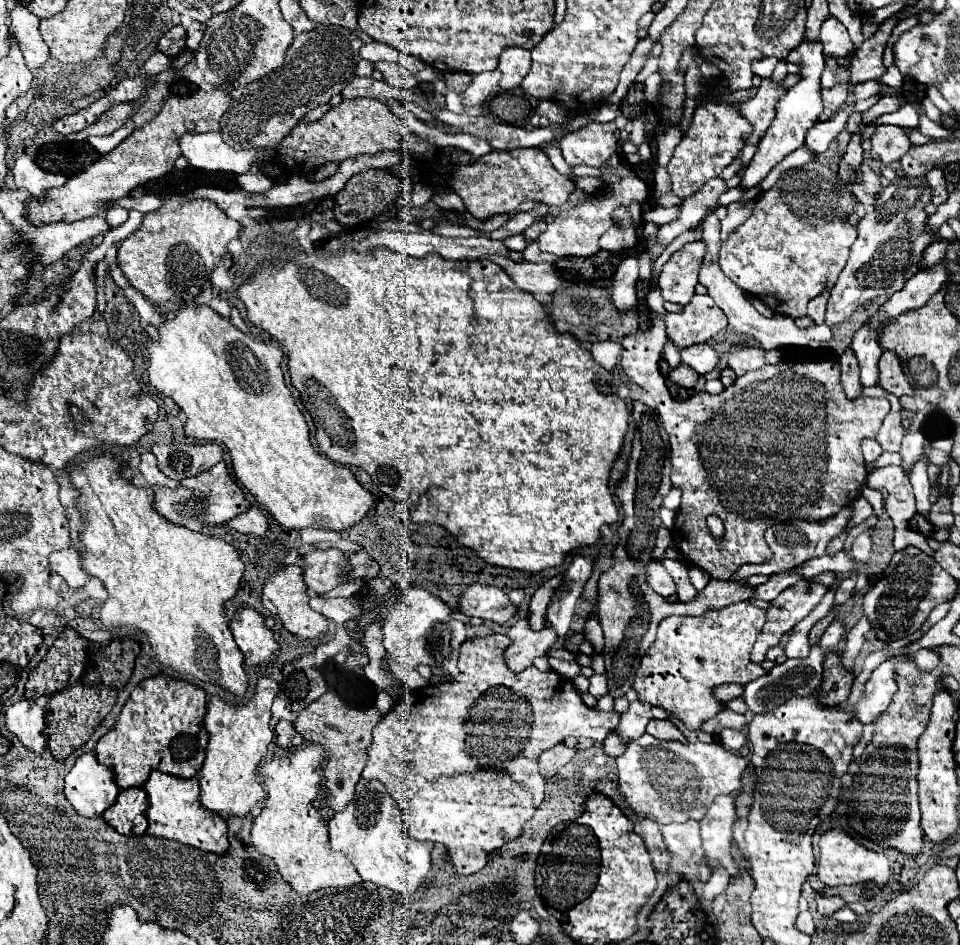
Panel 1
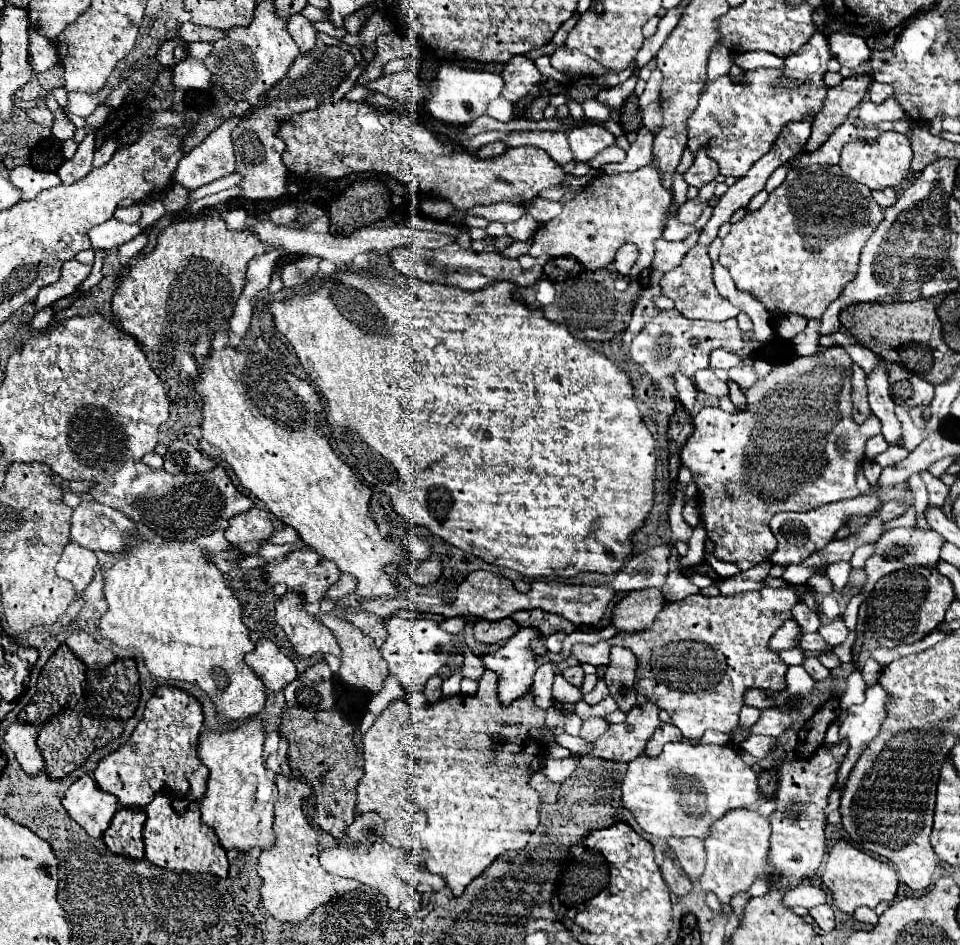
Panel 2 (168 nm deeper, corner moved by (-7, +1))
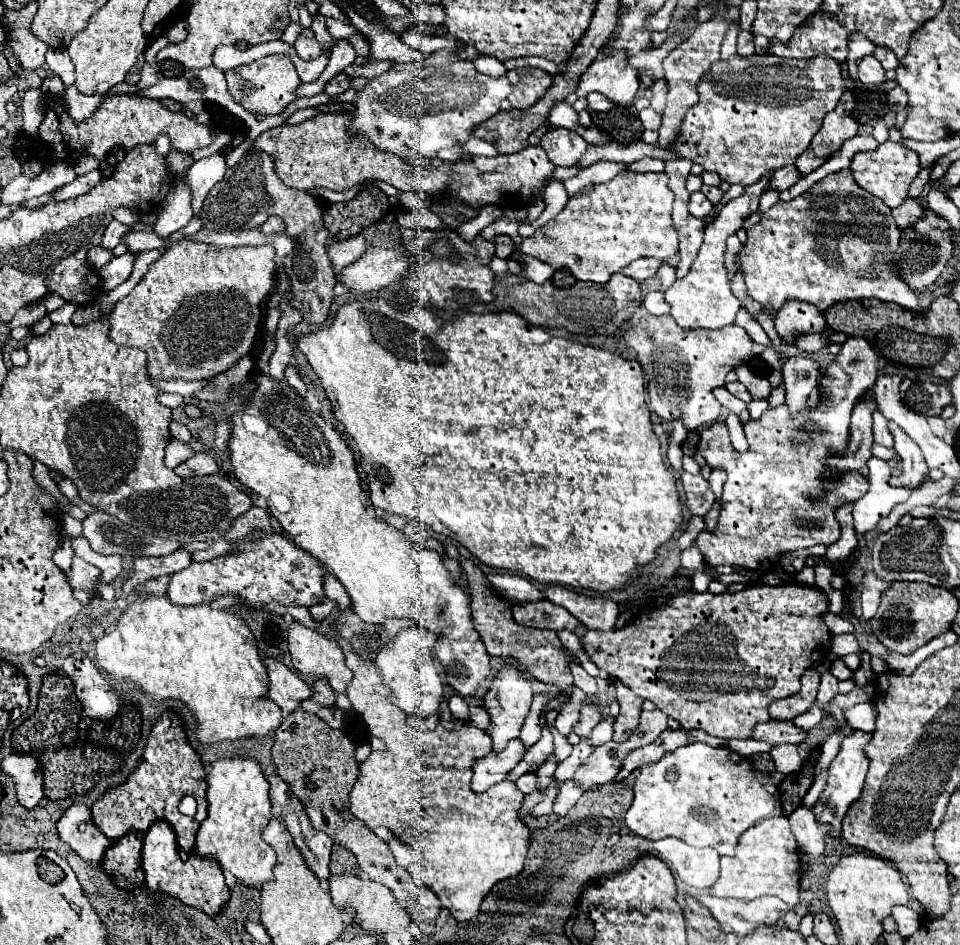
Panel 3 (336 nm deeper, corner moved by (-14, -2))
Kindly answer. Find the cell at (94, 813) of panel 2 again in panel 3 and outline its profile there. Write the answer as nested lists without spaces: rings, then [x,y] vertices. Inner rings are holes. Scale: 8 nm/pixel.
[[[73,803],[57,821],[57,831],[87,861],[101,861],[105,849],[113,843],[99,833],[99,827],[91,821],[91,809],[85,803]]]

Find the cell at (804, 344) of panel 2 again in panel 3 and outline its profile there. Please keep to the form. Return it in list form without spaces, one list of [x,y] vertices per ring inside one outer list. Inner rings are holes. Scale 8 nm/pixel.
[[[791,355],[783,365],[783,379],[787,389],[787,405],[791,413],[797,413],[809,403],[809,397],[817,389],[821,365],[809,355]]]

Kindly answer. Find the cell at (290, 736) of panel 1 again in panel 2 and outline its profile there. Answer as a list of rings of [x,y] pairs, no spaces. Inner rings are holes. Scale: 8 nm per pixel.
[[[284,738],[280,740],[280,746],[278,746],[278,750],[276,752],[272,752],[270,754],[270,758],[266,758],[266,766],[272,770],[272,772],[276,772],[276,774],[282,774],[284,778],[288,778],[288,776],[292,776],[292,770],[290,770],[290,766],[288,766],[288,758],[286,758],[286,748],[288,748],[288,744],[284,742]]]

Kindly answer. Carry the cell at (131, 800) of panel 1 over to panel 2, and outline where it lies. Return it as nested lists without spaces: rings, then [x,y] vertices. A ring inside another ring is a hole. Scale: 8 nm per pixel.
[[[120,808],[112,820],[112,826],[104,832],[104,844],[112,854],[126,856],[130,860],[144,858],[142,826],[146,814],[134,808]]]

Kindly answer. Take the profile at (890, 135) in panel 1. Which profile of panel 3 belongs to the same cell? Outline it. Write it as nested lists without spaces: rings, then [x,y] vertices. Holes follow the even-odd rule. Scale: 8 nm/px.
[[[885,141],[883,145],[879,145],[873,151],[855,153],[851,159],[851,165],[849,165],[853,179],[871,195],[883,199],[883,203],[887,207],[897,207],[903,203],[903,199],[909,193],[909,185],[913,183],[913,179],[919,173],[919,167],[921,167],[921,163],[919,163],[919,155],[915,151],[911,151],[899,143],[891,143],[891,141]]]

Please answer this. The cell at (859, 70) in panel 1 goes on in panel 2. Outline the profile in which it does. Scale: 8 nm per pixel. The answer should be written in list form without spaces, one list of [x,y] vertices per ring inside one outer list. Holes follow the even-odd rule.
[[[870,74],[852,76],[852,78],[846,78],[842,84],[828,90],[824,108],[820,110],[820,114],[816,114],[812,122],[812,134],[810,134],[810,140],[806,142],[806,152],[818,150],[830,138],[830,134],[840,124],[846,122],[848,112],[862,102],[870,82],[872,82]]]

